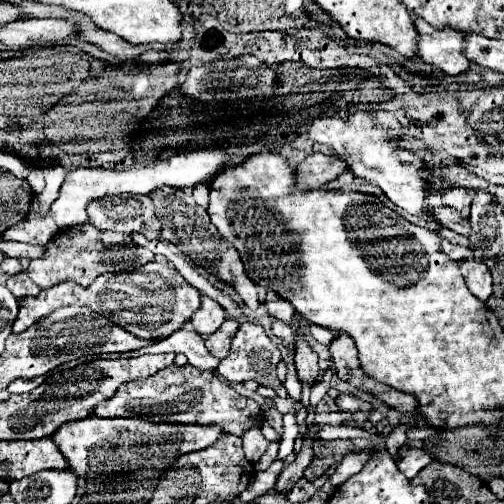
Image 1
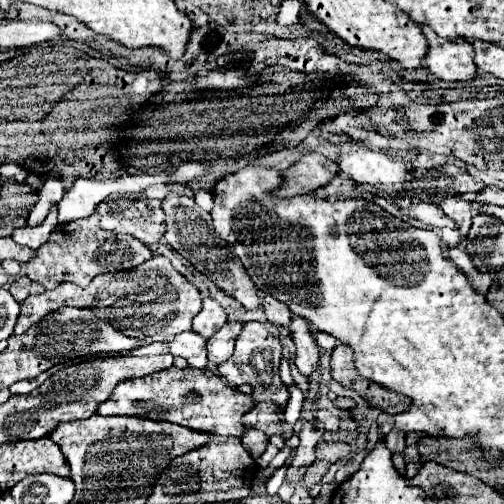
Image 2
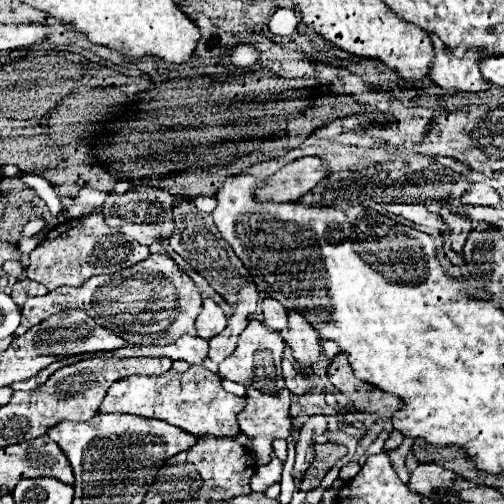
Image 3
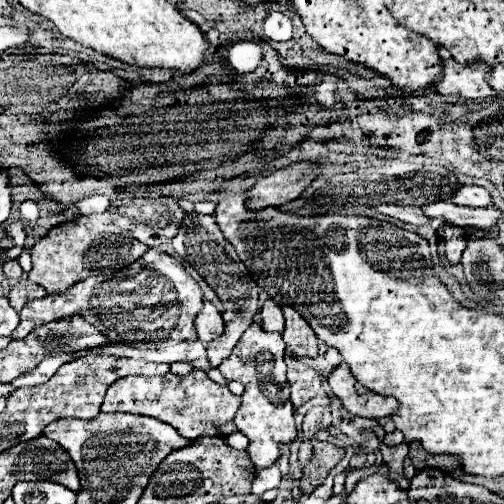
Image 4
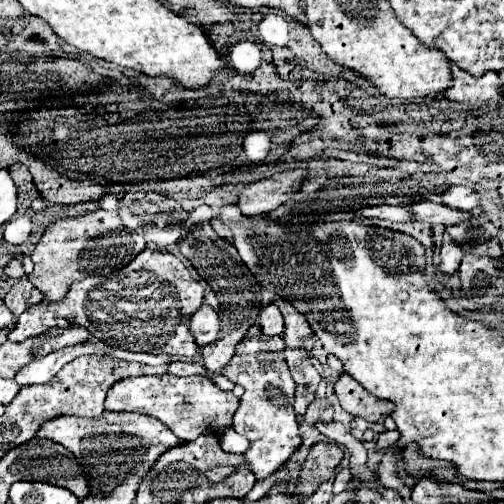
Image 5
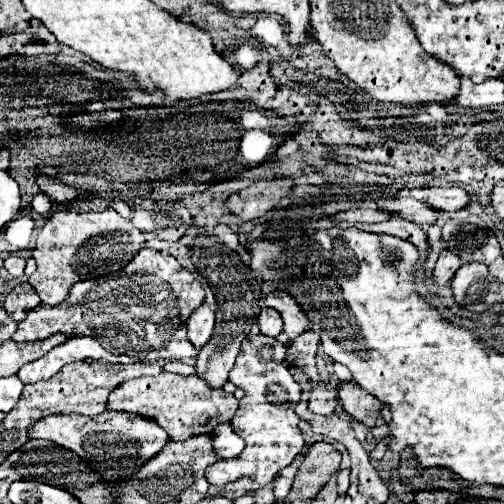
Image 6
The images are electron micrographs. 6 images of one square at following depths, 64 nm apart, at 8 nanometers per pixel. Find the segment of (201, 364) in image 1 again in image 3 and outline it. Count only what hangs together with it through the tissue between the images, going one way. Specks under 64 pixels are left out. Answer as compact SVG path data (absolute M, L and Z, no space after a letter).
M180 336L170 346L148 346L148 356L186 360L188 364L202 364L208 354L208 342L198 336Z

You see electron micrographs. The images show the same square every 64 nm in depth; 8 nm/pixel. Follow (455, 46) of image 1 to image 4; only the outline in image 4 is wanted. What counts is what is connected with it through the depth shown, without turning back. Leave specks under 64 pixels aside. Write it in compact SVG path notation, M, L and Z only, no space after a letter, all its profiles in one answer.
M442 54L444 60L444 76L440 78L440 84L436 84L436 92L444 96L458 96L462 100L484 100L484 98L496 98L498 92L492 90L486 76L490 74L488 66L462 66L452 60L452 56Z

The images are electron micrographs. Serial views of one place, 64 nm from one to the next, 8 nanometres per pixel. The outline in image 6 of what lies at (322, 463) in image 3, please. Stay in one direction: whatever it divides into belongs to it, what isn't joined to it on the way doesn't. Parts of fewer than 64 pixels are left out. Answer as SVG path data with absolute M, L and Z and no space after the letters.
M312 444L292 482L292 490L284 500L314 500L330 476L340 468L340 458L340 452L332 444Z

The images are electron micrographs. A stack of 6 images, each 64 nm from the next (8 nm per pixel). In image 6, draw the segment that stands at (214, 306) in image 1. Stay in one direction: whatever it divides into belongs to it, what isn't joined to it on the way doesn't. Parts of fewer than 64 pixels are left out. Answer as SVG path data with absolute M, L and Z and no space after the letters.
M202 304L200 308L196 308L196 312L192 312L192 316L186 322L188 328L188 340L194 344L196 350L200 350L212 336L212 328L214 328L214 312Z

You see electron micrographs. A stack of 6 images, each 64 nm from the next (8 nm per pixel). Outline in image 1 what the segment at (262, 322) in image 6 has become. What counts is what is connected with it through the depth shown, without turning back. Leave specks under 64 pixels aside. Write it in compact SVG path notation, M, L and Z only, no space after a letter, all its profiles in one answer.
M276 292L266 294L266 308L272 318L282 320L284 324L292 324L292 318L296 314L292 312L292 306L286 300L280 300L280 296L276 296Z

